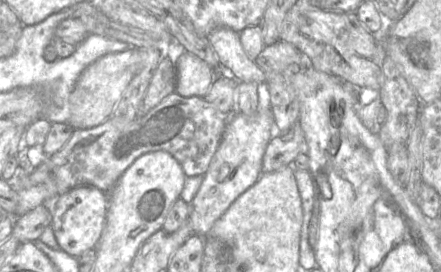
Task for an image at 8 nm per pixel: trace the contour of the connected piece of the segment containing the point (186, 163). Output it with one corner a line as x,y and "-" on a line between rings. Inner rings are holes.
173,92
146,114
134,119
112,115
97,126
75,129
67,143
48,157
47,165
55,179
58,195
79,185
93,185
108,194
139,156
158,150
171,153
186,176
204,175
233,114
219,111
203,97
184,97

